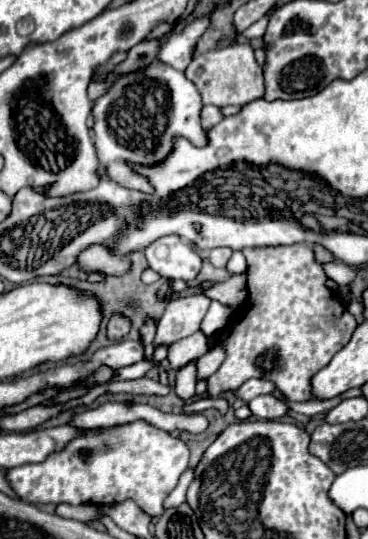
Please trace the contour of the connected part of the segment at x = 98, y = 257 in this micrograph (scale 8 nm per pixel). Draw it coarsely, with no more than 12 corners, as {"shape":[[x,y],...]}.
{"shape":[[106,247],[80,253],[78,265],[86,271],[122,275],[130,267],[124,257]]}

